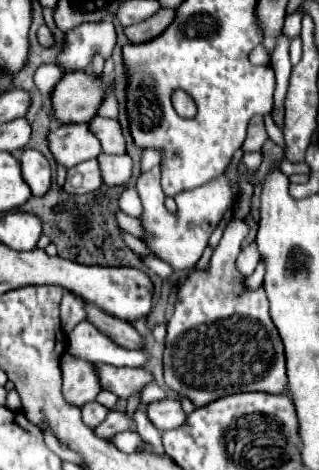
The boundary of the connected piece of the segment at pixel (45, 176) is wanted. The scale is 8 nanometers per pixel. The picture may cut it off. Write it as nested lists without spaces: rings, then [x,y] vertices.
[[[24,149],[20,151],[18,161],[22,167],[22,177],[32,189],[32,195],[44,195],[50,187],[50,165],[46,157],[40,151]]]

